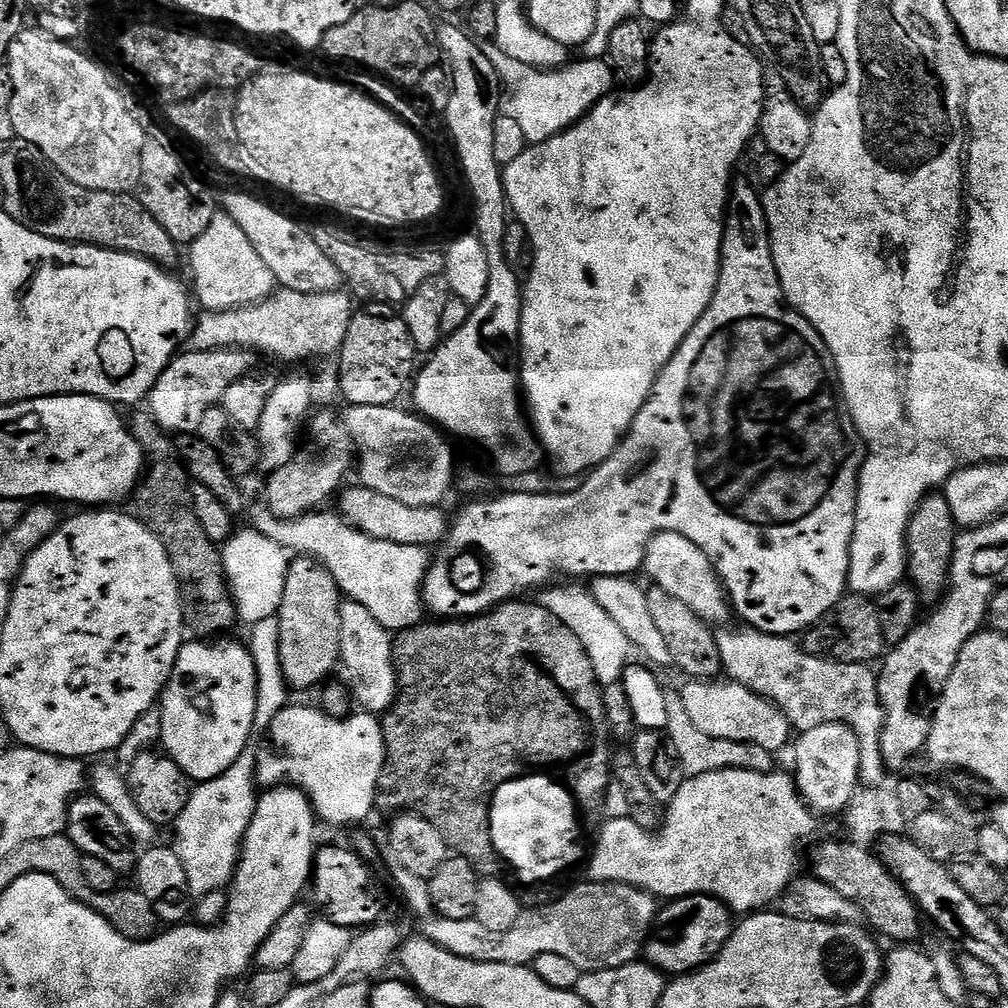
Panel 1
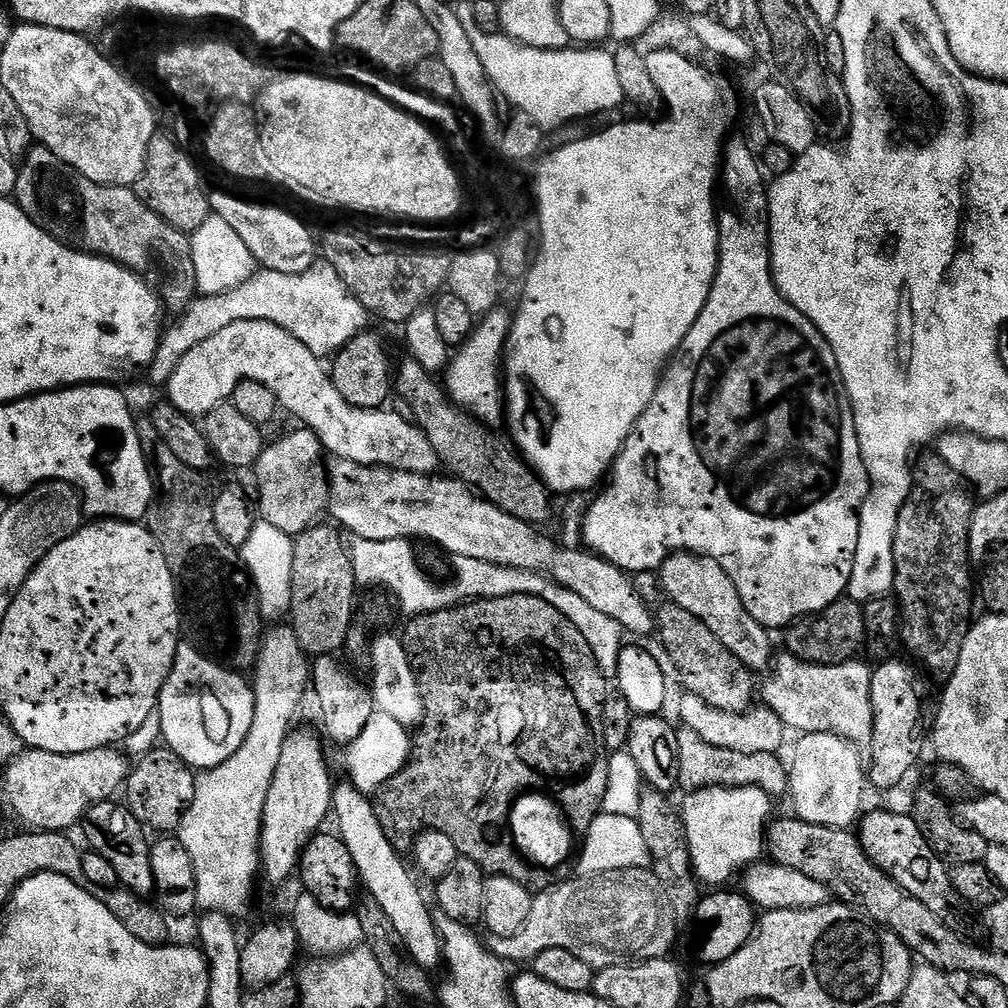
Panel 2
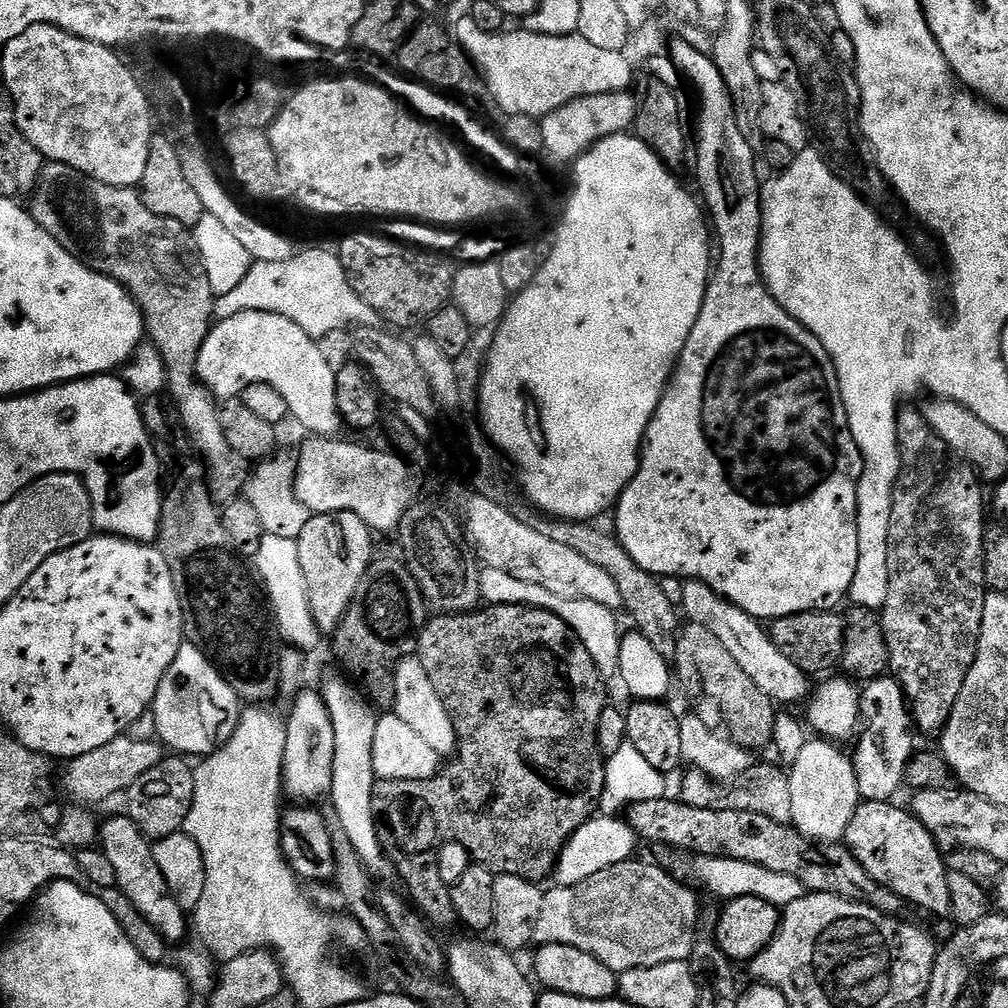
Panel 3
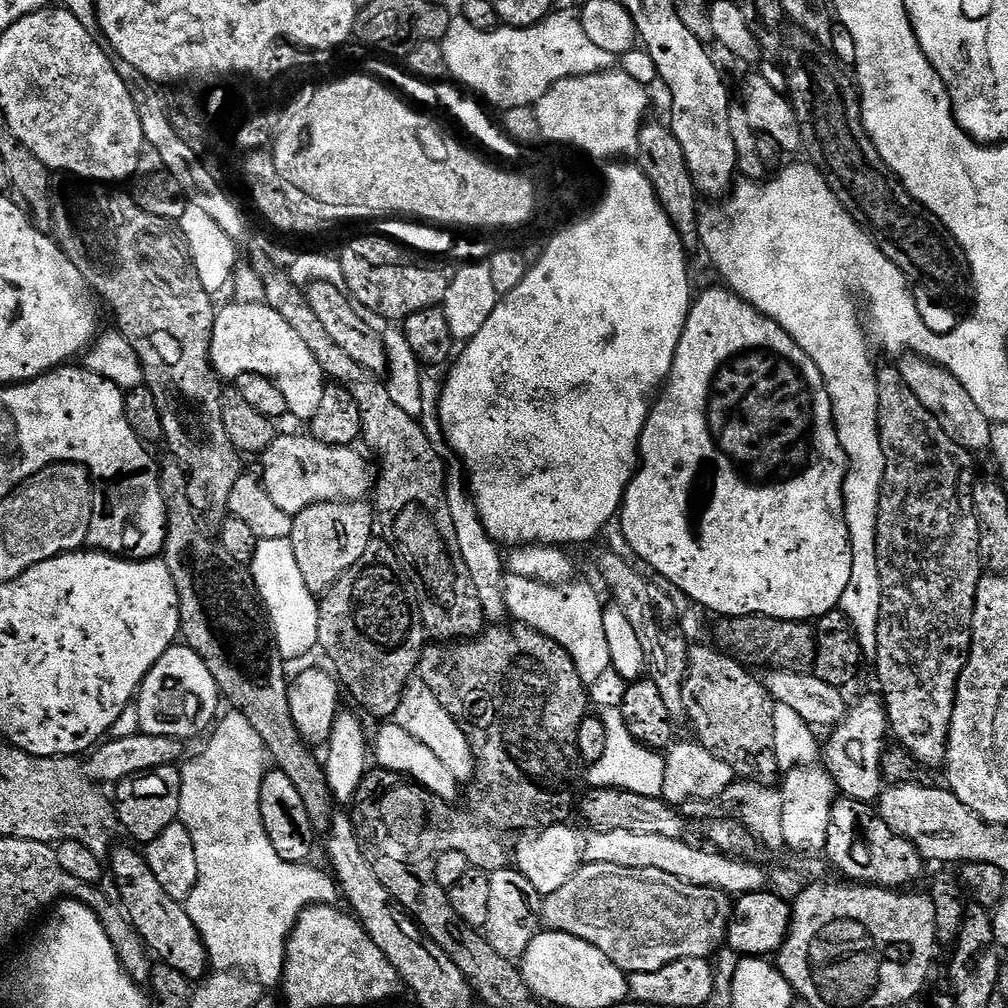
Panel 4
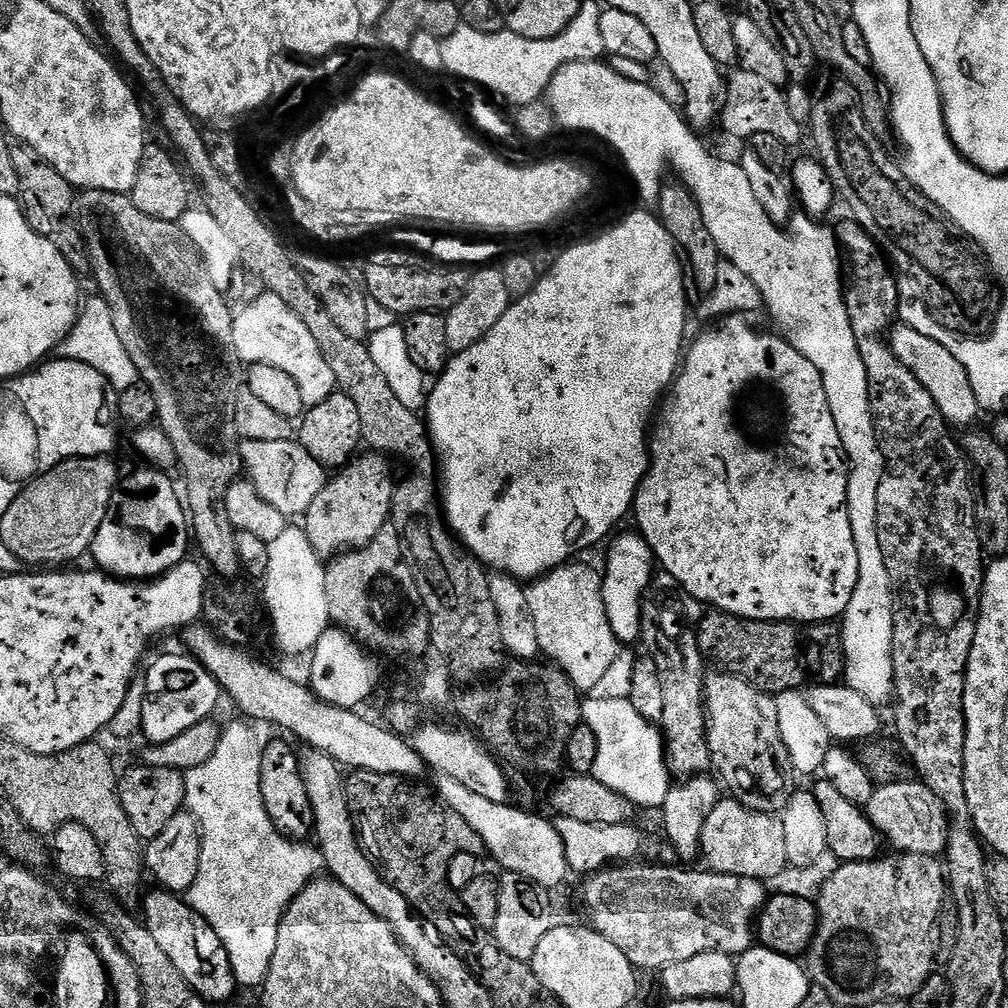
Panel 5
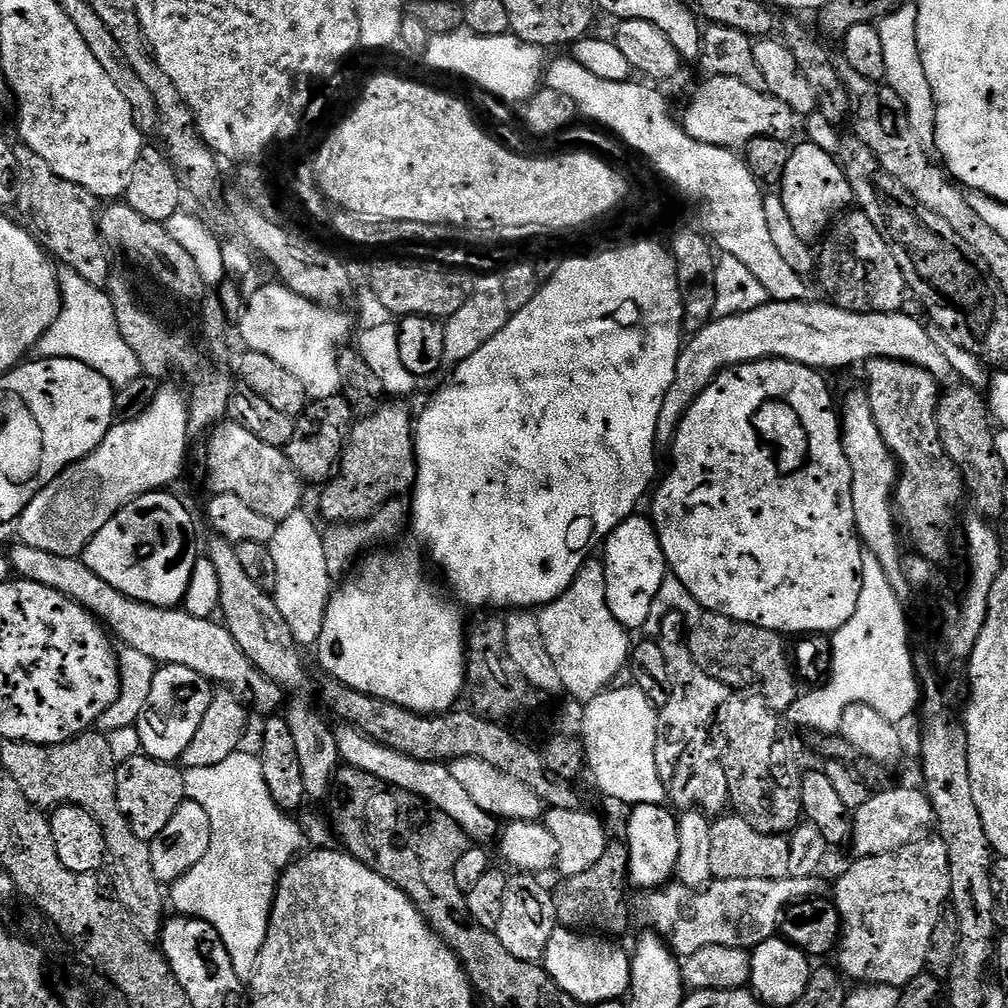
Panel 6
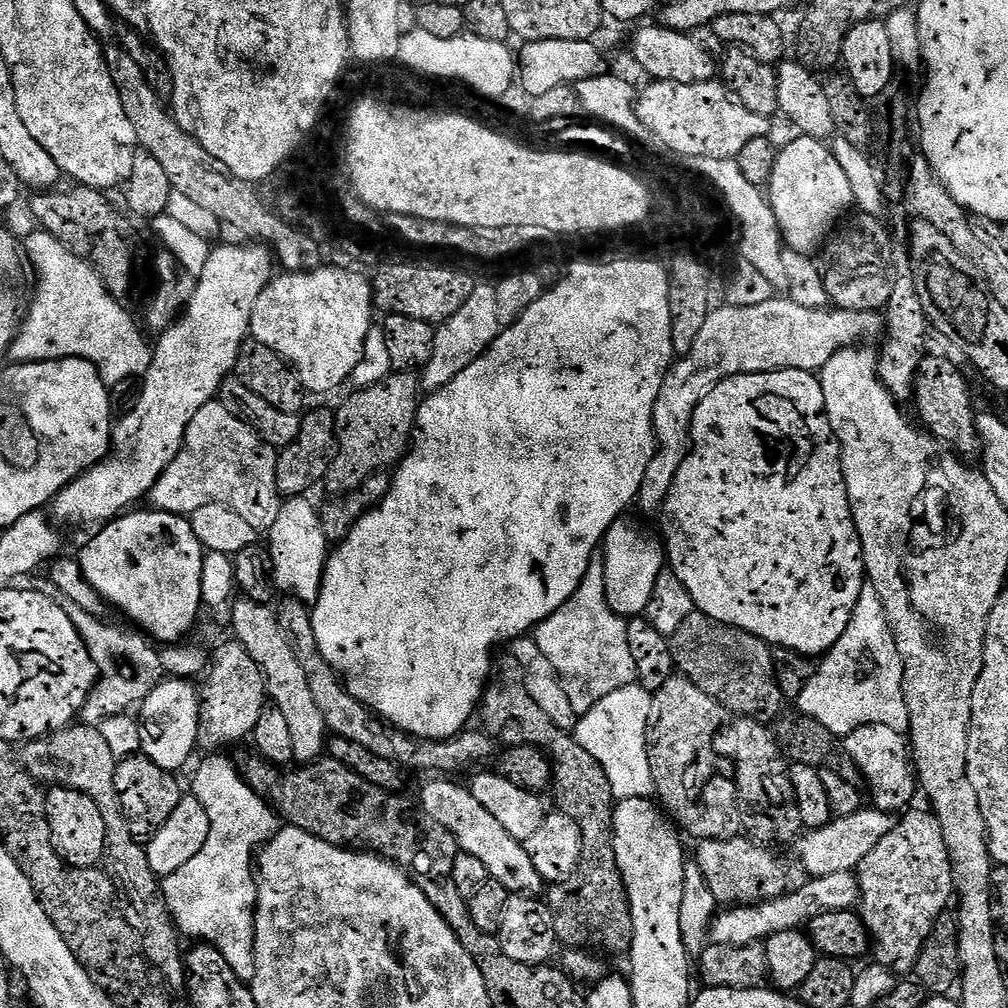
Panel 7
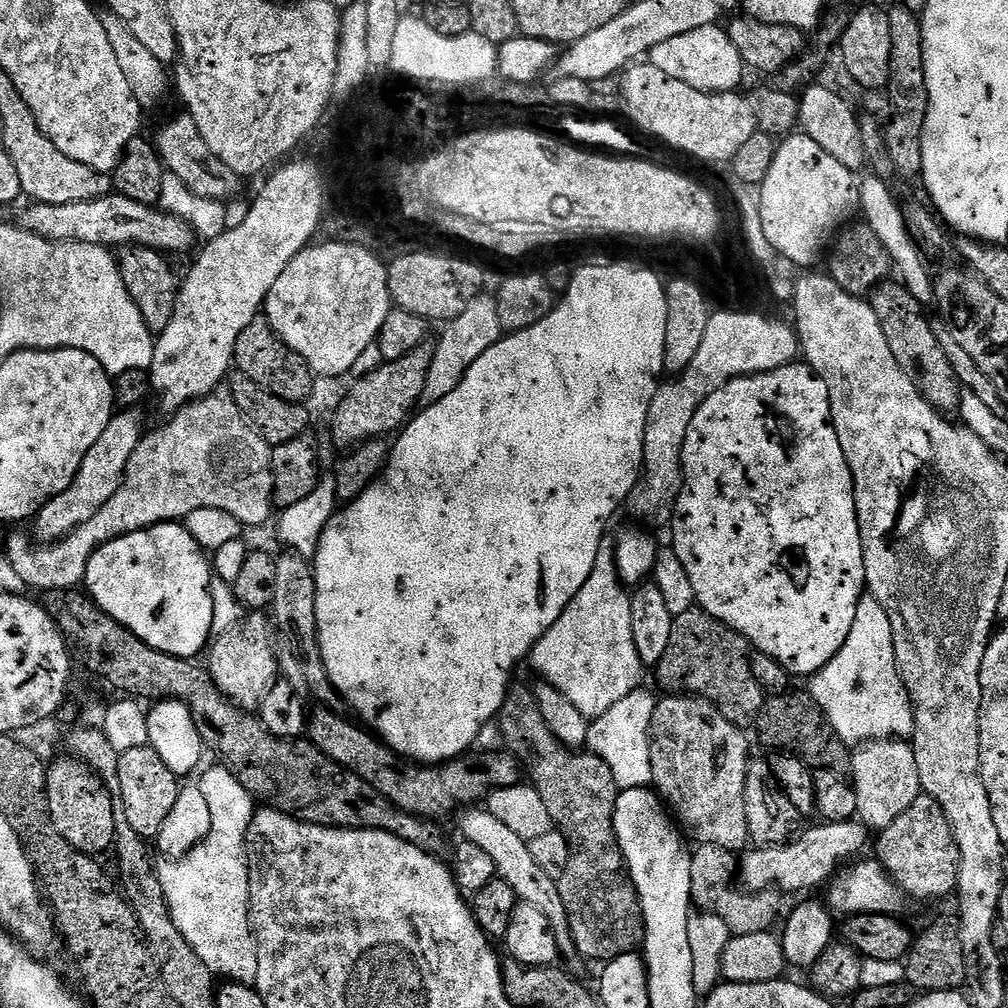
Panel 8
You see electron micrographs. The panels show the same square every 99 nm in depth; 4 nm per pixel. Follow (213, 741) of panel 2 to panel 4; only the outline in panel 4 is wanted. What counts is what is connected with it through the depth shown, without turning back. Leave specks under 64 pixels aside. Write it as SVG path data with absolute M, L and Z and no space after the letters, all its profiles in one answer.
M174 646L162 654L160 661L140 684L135 701L141 714L140 731L151 736L171 736L177 740L191 741L191 736L204 731L207 733L213 727L221 711L220 700L222 690L216 685L214 674L210 674L204 659L190 647Z

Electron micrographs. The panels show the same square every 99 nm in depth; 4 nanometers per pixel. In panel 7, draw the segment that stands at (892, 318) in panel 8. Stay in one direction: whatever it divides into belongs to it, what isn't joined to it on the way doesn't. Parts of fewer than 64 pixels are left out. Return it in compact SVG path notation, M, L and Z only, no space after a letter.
M929 355L928 360L915 369L915 391L920 396L920 416L924 419L923 427L941 445L949 444L953 453L964 458L981 451L982 441L976 429L978 408L972 405L972 392L968 389L968 380L960 373L961 365L954 361L947 361L944 356Z

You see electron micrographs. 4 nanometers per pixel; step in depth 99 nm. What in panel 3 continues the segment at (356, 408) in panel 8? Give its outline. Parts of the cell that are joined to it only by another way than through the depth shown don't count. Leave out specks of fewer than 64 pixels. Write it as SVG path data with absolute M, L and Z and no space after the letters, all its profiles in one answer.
M322 512L309 515L306 527L295 540L298 546L298 562L306 578L306 590L310 598L310 614L321 633L335 633L342 622L366 570L374 559L372 553L372 529L349 512Z

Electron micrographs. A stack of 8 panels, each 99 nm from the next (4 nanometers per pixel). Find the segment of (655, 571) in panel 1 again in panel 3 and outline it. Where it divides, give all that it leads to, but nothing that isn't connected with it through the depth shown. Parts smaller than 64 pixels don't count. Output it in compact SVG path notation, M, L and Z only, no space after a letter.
M685 579L681 584L684 585L680 588L678 604L683 615L685 617L688 615L687 619L691 623L706 626L706 630L710 630L710 634L714 634L714 638L718 638L718 642L726 646L727 652L734 657L734 662L742 666L744 673L752 679L754 686L758 686L758 690L762 690L762 694L766 694L780 706L809 699L809 673L794 666L794 662L790 662L790 658L786 658L786 654L782 654L782 650L774 646L771 635L761 621L746 614L746 610L742 610L737 604L730 603L726 597L719 596L709 584L704 584L701 580Z

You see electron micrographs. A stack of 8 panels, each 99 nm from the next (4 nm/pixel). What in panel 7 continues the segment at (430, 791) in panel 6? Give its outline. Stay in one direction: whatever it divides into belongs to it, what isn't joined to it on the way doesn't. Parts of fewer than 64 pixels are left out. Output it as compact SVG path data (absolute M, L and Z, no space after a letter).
M432 778L420 792L418 803L424 811L430 813L440 825L446 826L450 834L454 834L459 851L474 854L486 865L489 877L502 886L506 886L509 894L540 894L546 885L542 874L530 862L530 854L526 854L523 843L503 828L474 798L471 787L455 784L452 778Z

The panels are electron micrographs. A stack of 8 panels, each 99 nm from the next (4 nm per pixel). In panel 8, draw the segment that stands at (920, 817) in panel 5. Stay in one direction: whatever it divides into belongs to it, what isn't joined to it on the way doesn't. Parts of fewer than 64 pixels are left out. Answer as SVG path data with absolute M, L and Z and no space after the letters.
M855 819L843 820L841 824L820 822L817 825L817 828L809 827L801 831L799 836L781 847L756 846L745 851L738 860L739 883L749 892L771 892L776 889L784 894L808 892L819 884L827 885L836 874L836 867L844 863L847 865L853 858L859 857L863 853L860 851L868 844L869 829Z

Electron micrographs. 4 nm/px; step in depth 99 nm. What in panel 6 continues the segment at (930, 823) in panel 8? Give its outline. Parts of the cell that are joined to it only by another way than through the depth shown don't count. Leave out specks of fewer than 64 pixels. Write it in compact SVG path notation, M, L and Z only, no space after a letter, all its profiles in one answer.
M921 838L902 846L897 852L881 856L861 856L840 876L834 903L840 911L842 931L835 963L849 981L857 985L881 984L901 989L926 968L926 950L930 950L930 934L938 926L938 918L949 903L950 858L944 841Z

